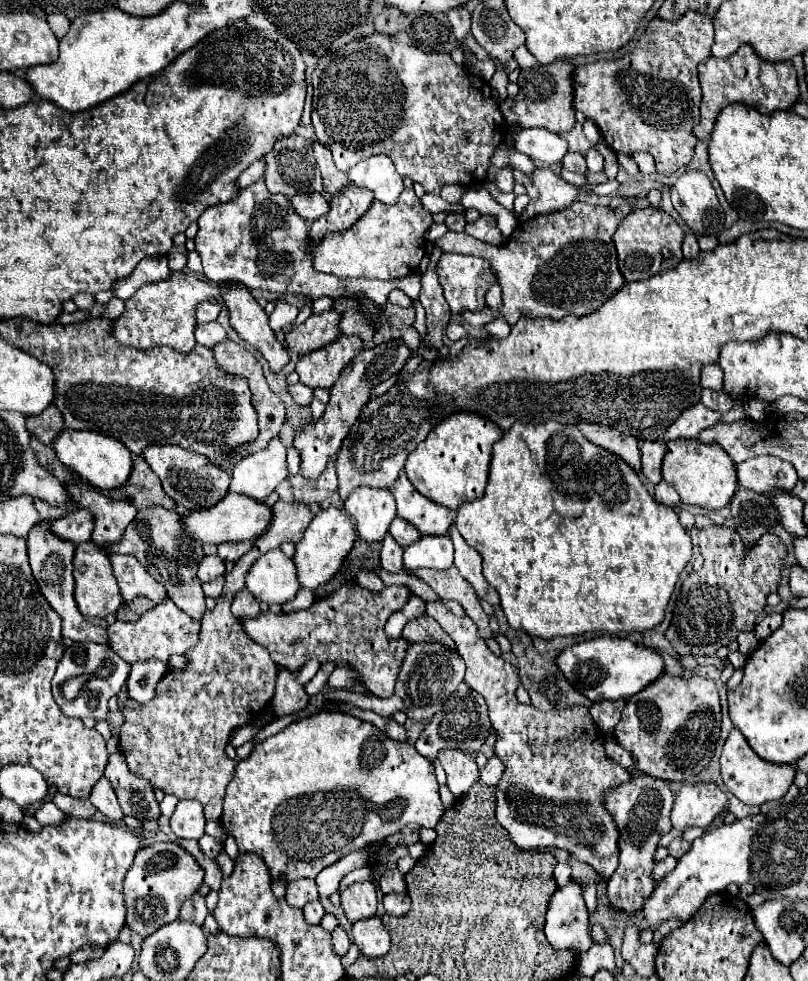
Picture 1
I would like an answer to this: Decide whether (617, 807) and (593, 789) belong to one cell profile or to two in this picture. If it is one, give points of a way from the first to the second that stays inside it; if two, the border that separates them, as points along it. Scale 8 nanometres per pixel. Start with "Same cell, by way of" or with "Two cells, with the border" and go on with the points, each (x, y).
Two cells, with the border (608, 882), (619, 865), (619, 847), (617, 844), (619, 831), (612, 816), (603, 806), (604, 791), (625, 783), (625, 780), (628, 780), (631, 774)

